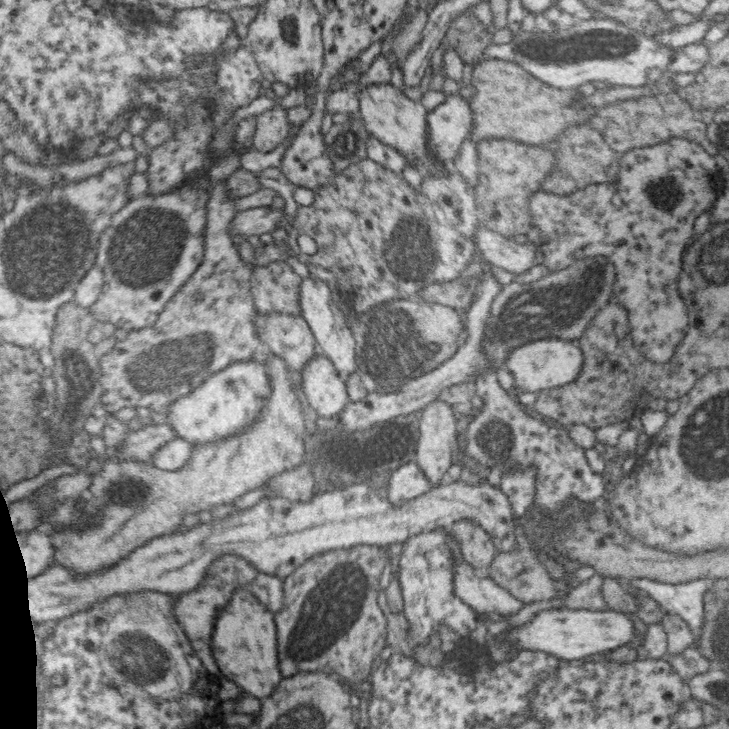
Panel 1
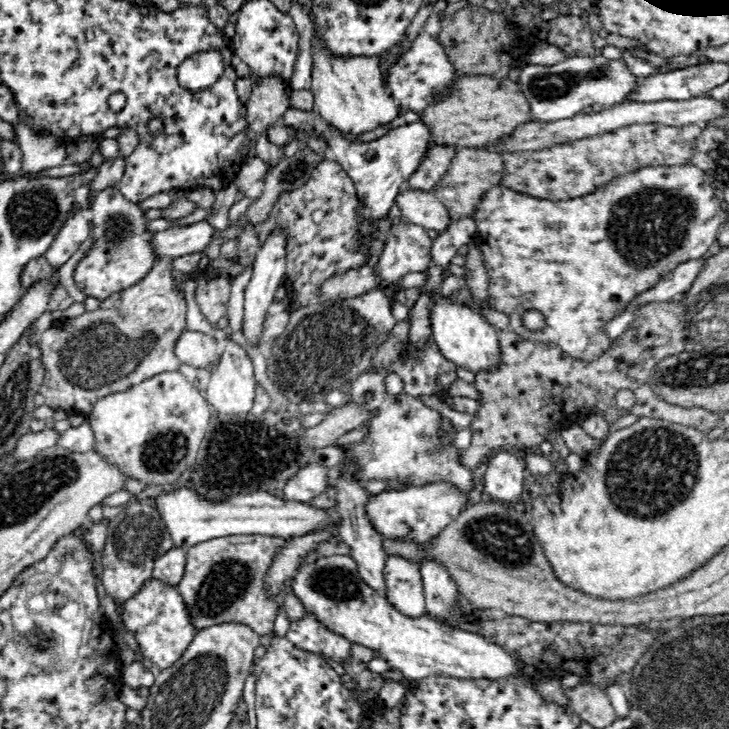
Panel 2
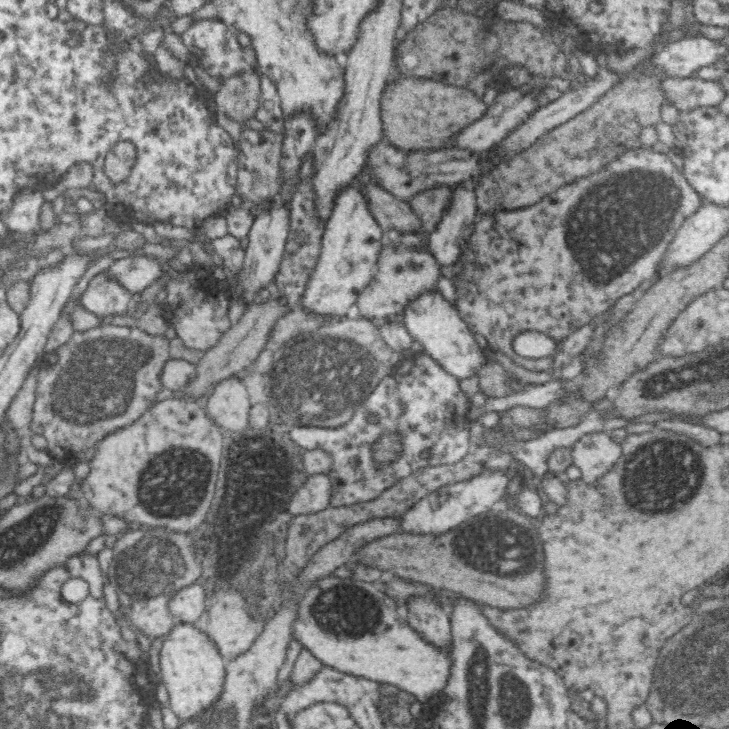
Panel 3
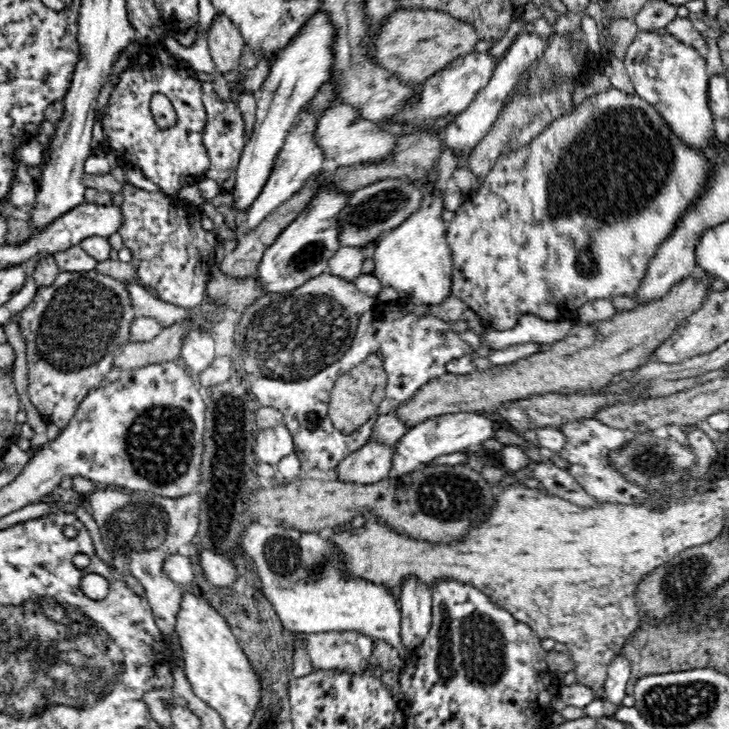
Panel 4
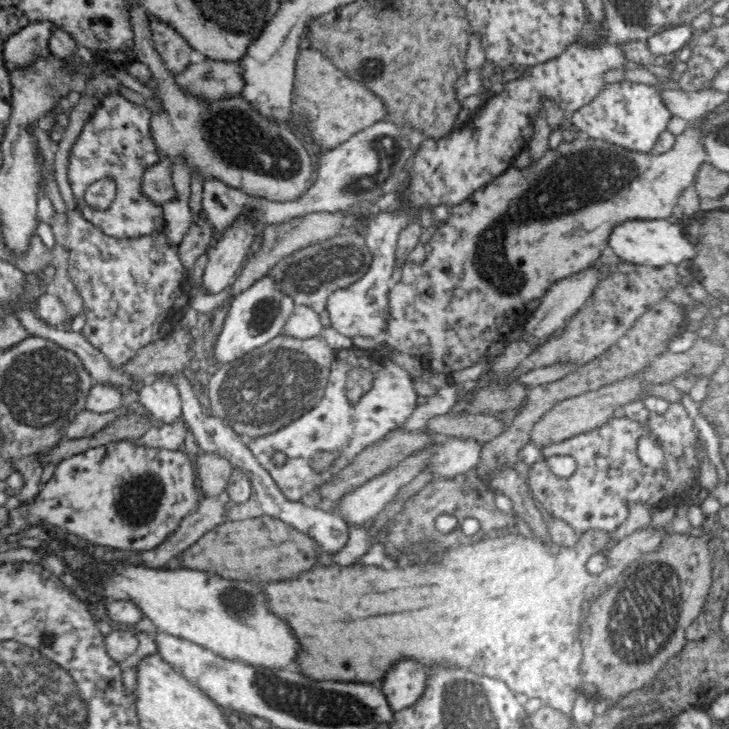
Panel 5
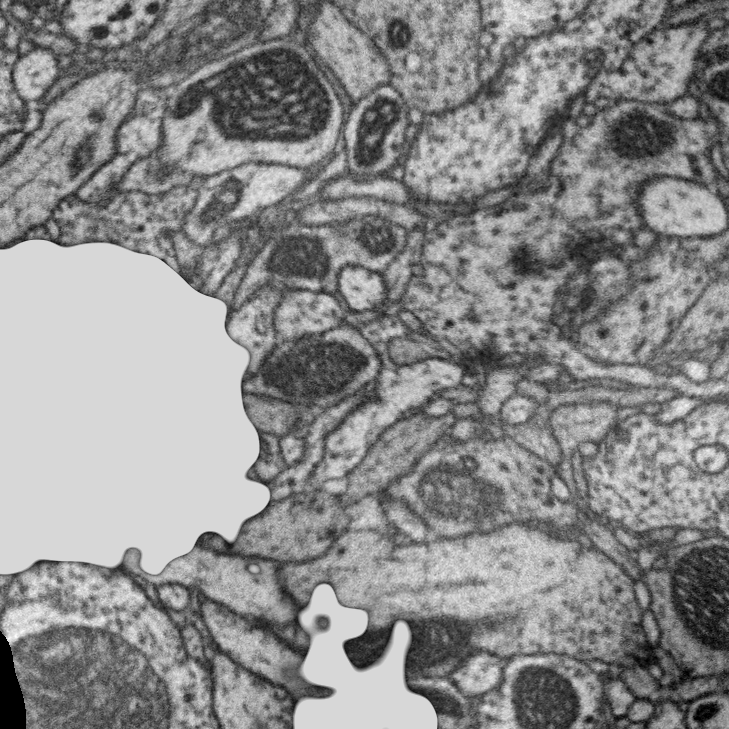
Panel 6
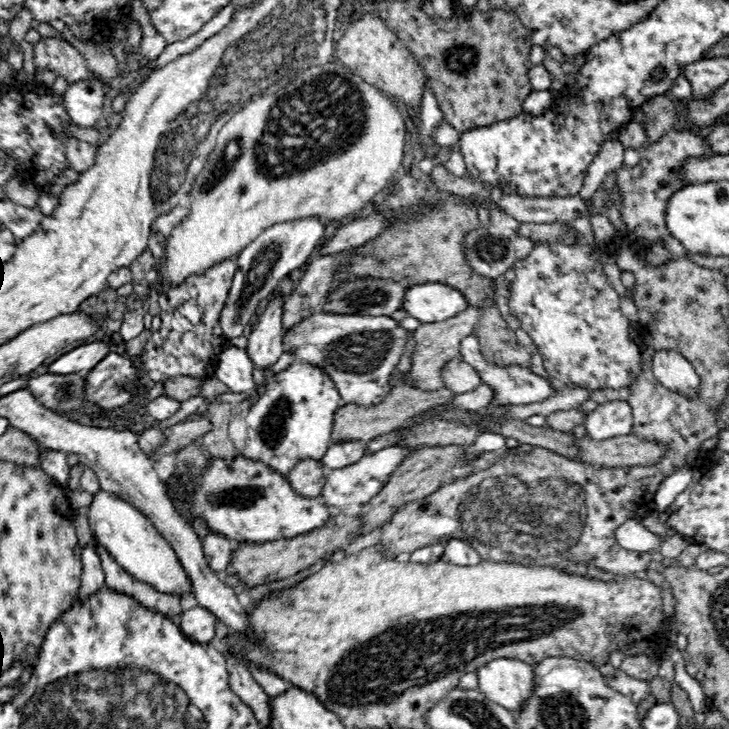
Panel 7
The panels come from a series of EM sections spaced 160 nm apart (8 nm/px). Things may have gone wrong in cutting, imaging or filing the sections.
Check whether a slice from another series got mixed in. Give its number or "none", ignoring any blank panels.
none

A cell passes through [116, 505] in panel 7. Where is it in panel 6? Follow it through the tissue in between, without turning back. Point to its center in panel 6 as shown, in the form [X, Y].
[251, 588]

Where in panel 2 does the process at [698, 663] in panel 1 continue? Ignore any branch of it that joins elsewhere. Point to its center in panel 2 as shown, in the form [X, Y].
[589, 703]

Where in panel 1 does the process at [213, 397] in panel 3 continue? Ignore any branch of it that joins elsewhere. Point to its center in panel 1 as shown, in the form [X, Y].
[325, 387]

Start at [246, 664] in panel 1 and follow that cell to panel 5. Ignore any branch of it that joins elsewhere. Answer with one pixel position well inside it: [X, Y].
[180, 721]

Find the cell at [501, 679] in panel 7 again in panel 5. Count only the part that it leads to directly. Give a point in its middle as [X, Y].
[406, 686]

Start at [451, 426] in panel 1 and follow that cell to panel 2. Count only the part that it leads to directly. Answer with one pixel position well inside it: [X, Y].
[355, 530]

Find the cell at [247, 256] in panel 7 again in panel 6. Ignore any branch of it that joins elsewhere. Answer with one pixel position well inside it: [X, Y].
[232, 196]

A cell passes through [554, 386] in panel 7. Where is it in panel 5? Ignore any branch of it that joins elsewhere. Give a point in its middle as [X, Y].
[335, 425]

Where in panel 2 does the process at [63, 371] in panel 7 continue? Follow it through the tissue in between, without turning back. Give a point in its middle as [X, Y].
[20, 218]

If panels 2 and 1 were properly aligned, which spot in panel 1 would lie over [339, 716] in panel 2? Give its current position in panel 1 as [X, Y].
[437, 728]

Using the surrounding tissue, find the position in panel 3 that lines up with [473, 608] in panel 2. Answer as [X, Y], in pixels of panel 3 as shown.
[493, 612]

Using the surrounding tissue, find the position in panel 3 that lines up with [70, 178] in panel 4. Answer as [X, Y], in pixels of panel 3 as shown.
[77, 232]

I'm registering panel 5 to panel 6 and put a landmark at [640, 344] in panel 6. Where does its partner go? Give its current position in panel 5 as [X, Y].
[588, 353]

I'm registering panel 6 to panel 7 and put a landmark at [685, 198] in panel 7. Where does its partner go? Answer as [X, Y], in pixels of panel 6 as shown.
[627, 180]

